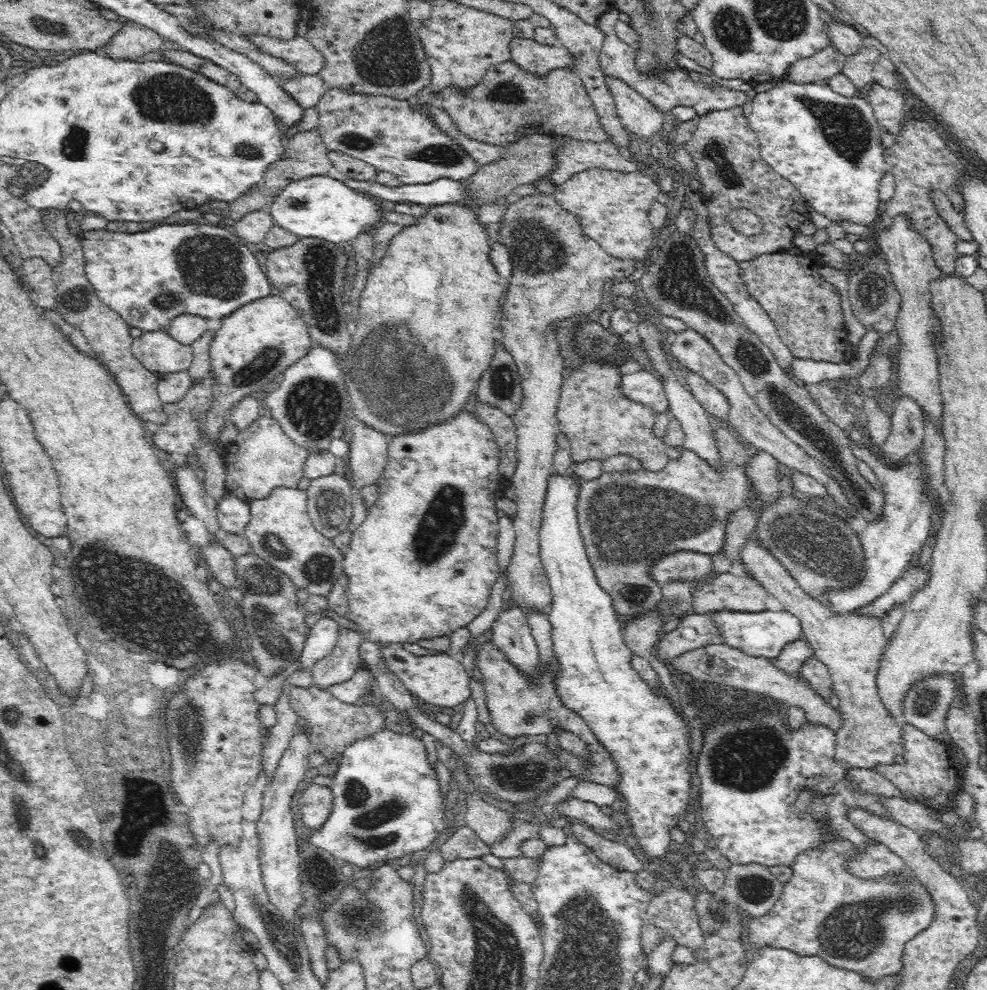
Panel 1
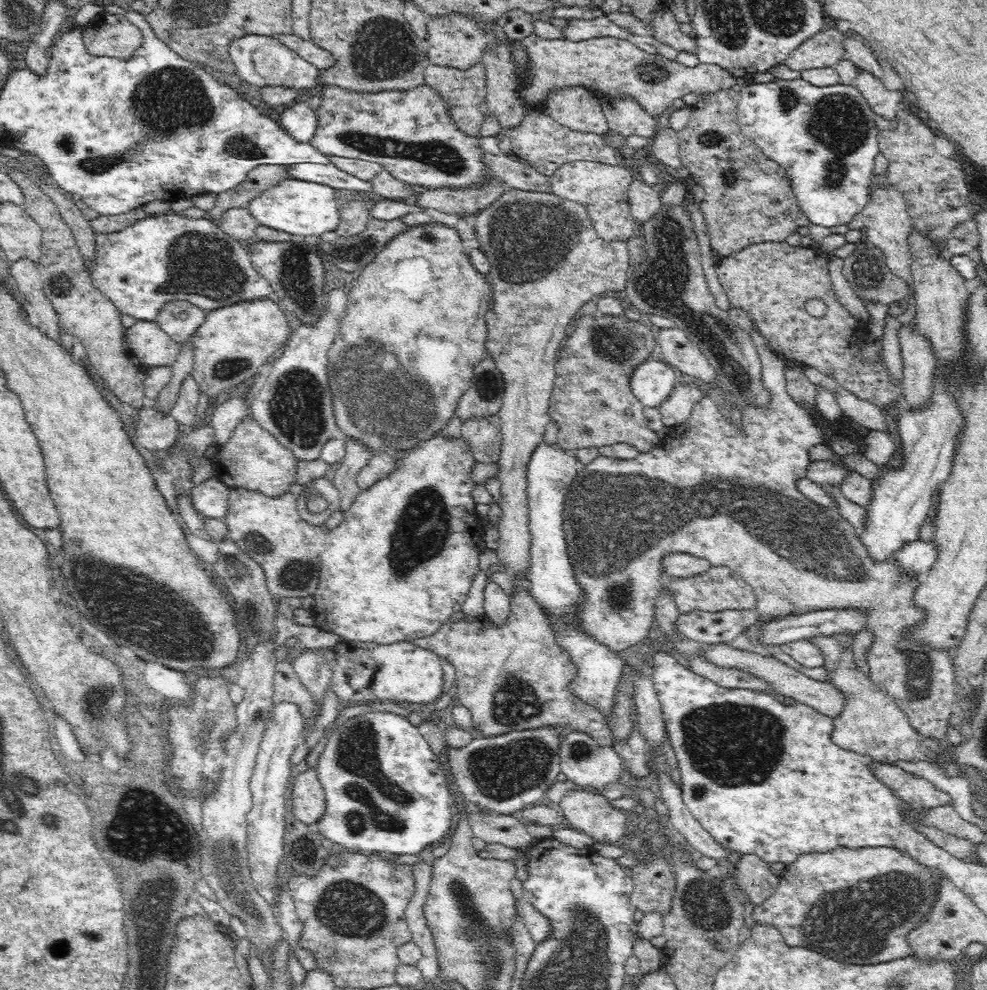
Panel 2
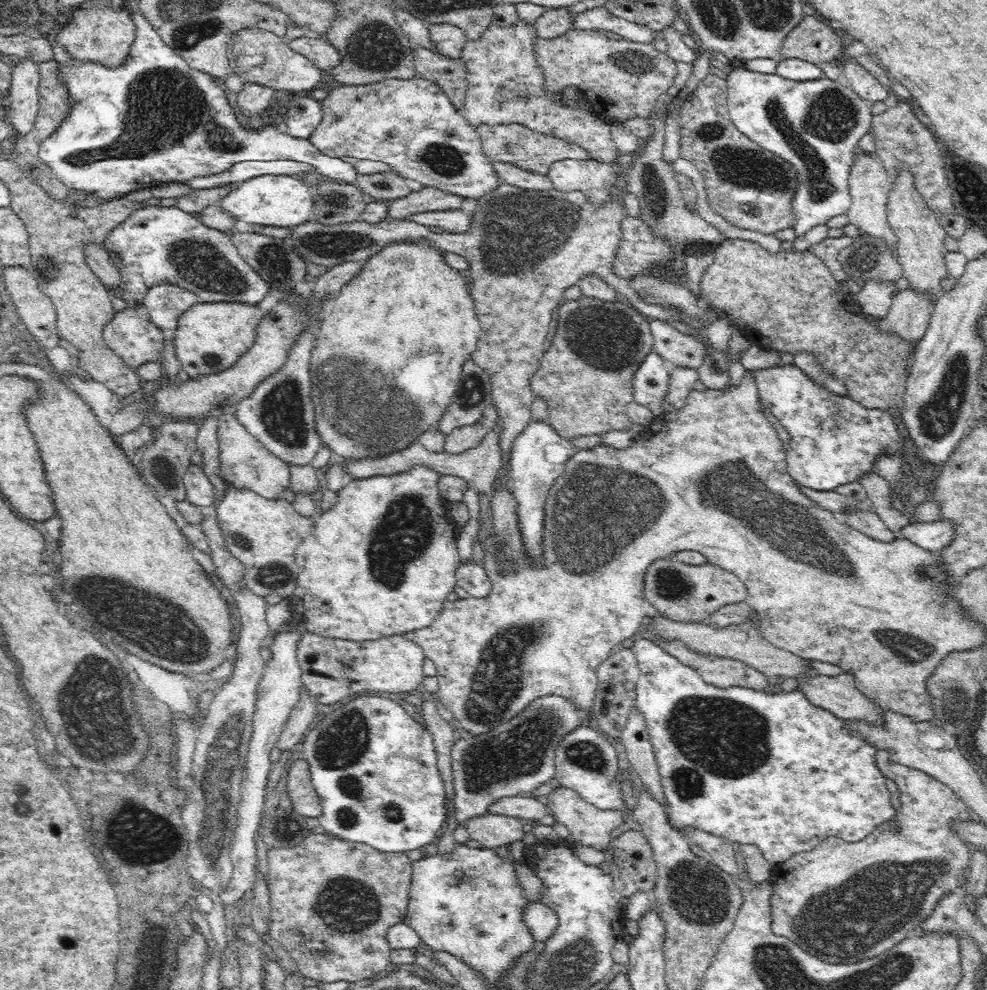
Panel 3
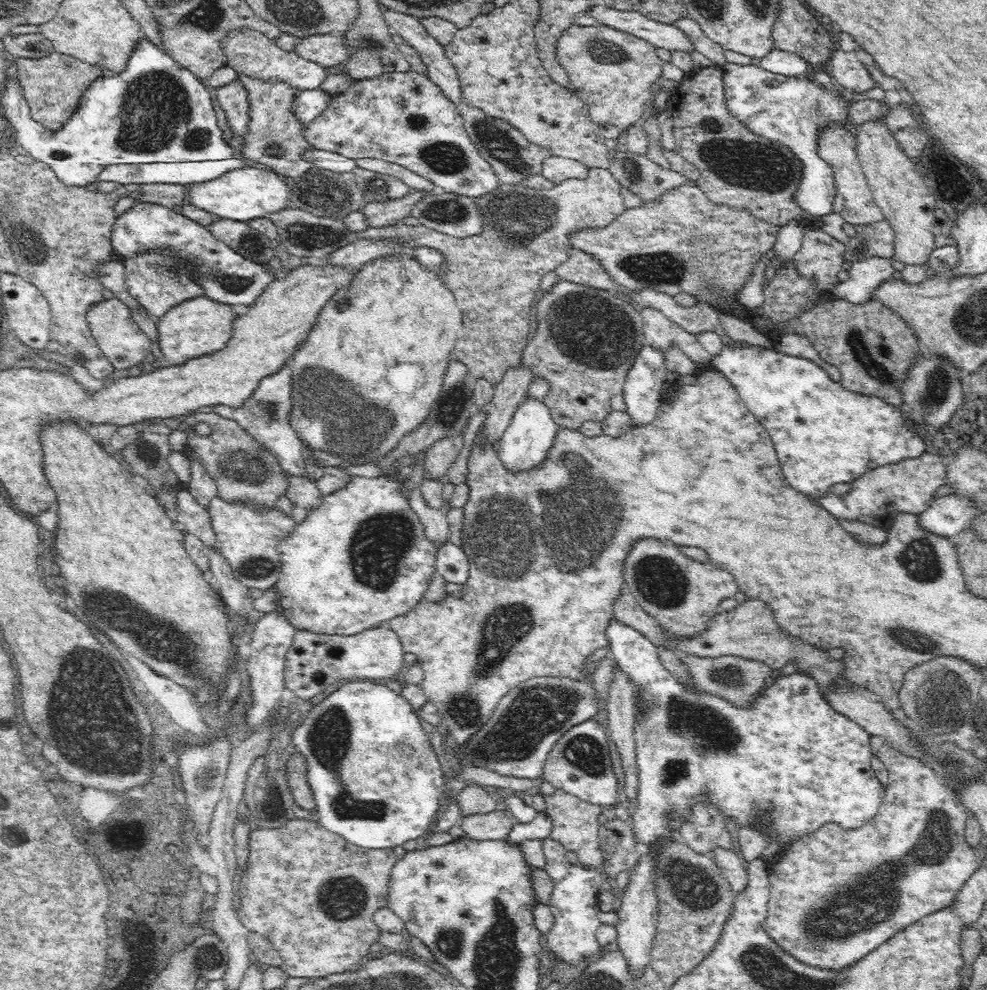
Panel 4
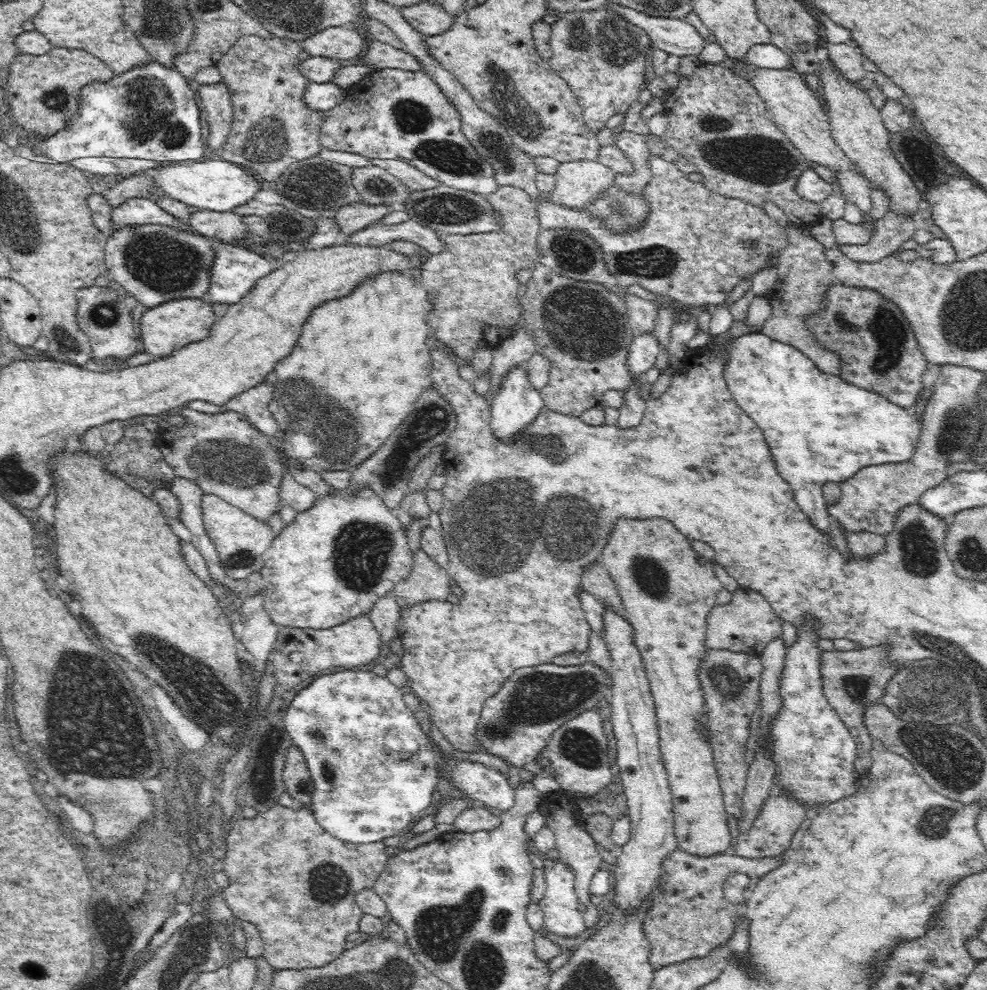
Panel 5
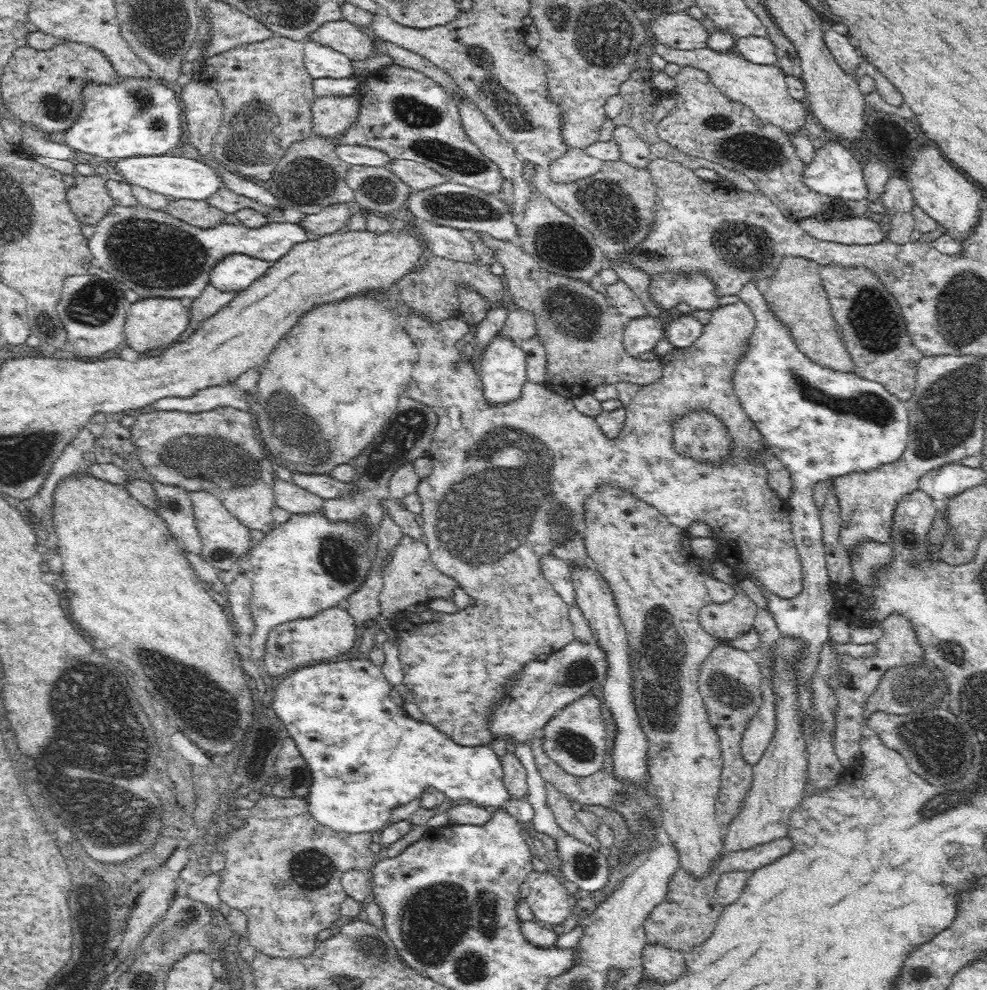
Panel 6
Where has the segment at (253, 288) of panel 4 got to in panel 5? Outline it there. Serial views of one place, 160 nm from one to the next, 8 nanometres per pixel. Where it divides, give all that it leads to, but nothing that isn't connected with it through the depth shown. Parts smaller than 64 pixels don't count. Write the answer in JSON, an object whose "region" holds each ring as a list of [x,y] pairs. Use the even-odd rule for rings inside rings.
{"region":[[[132,197],[124,201],[111,212],[111,220],[113,232],[148,223],[160,223],[172,226],[172,229],[180,230],[182,233],[198,234],[198,231],[193,230],[186,221],[182,222],[172,217],[154,200],[147,198]],[[216,239],[214,244],[215,256],[210,270],[210,293],[208,299],[212,304],[228,304],[240,302],[241,298],[260,280],[264,275],[270,274],[272,264],[270,258],[250,251],[248,248],[235,247],[230,243]]]}

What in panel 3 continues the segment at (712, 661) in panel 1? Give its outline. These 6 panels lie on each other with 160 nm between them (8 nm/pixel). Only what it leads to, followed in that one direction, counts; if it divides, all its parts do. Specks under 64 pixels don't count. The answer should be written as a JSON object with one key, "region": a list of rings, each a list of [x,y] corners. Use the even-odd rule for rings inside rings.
{"region":[[[844,671],[844,673],[830,677],[823,675],[808,674],[798,678],[798,690],[802,690],[812,705],[822,707],[831,711],[839,719],[845,720],[867,720],[871,724],[880,722],[880,707],[876,702],[868,699],[861,693],[861,690],[854,684],[854,672]]]}

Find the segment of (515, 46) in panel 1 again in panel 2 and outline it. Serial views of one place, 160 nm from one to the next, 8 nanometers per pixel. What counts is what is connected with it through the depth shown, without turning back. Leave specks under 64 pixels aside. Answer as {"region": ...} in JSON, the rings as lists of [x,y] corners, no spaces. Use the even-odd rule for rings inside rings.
{"region":[[[532,33],[523,38],[520,45],[526,47],[532,66],[532,71],[526,78],[526,88],[519,90],[519,95],[527,105],[540,104],[552,90],[562,86],[582,86],[591,89],[601,98],[632,96],[646,112],[655,118],[663,119],[677,98],[683,99],[692,93],[700,98],[702,95],[719,93],[724,89],[737,89],[737,78],[720,66],[699,63],[696,68],[688,68],[661,54],[658,55],[653,50],[637,48],[622,38],[546,40]]]}

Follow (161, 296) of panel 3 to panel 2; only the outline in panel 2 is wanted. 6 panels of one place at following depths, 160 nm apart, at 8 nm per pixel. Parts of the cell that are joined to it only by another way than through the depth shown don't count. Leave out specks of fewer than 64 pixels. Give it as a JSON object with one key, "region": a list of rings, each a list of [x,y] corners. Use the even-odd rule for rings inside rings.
{"region":[[[170,301],[157,314],[157,325],[177,343],[183,344],[204,322],[206,312],[186,301]]]}

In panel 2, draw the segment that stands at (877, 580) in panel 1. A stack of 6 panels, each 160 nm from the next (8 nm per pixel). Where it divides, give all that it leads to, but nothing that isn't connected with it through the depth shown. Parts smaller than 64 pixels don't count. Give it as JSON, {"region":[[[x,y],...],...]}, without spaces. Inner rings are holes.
{"region":[[[940,376],[934,378],[933,387],[932,404],[926,410],[900,413],[897,424],[904,445],[902,468],[890,469],[872,483],[873,495],[866,506],[866,522],[860,538],[876,561],[890,558],[906,544],[918,540],[918,530],[932,508],[932,496],[951,474],[957,438],[965,422]]]}

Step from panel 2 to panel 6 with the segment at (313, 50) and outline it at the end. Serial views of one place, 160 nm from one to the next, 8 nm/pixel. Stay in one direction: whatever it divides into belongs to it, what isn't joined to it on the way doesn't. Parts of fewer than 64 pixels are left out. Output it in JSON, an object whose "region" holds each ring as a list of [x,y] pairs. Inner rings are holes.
{"region":[[[344,19],[325,22],[309,34],[307,40],[332,47],[332,50],[340,51],[350,61],[362,61],[377,54],[373,35]]]}

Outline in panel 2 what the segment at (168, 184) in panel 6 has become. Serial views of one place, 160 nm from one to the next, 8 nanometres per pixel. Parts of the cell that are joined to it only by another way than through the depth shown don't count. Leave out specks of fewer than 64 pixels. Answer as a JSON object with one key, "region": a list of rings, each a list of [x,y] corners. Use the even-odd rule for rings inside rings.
{"region":[[[294,178],[282,179],[248,202],[248,210],[261,225],[298,236],[316,236],[338,228],[341,219],[337,203],[338,189]]]}

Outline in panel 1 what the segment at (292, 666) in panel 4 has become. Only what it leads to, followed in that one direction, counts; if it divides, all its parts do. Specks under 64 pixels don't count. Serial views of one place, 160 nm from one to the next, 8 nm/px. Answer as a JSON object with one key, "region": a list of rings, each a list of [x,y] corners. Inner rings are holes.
{"region":[[[382,646],[387,666],[402,681],[408,691],[430,704],[454,708],[472,698],[471,675],[456,656],[414,656],[400,648]]]}

